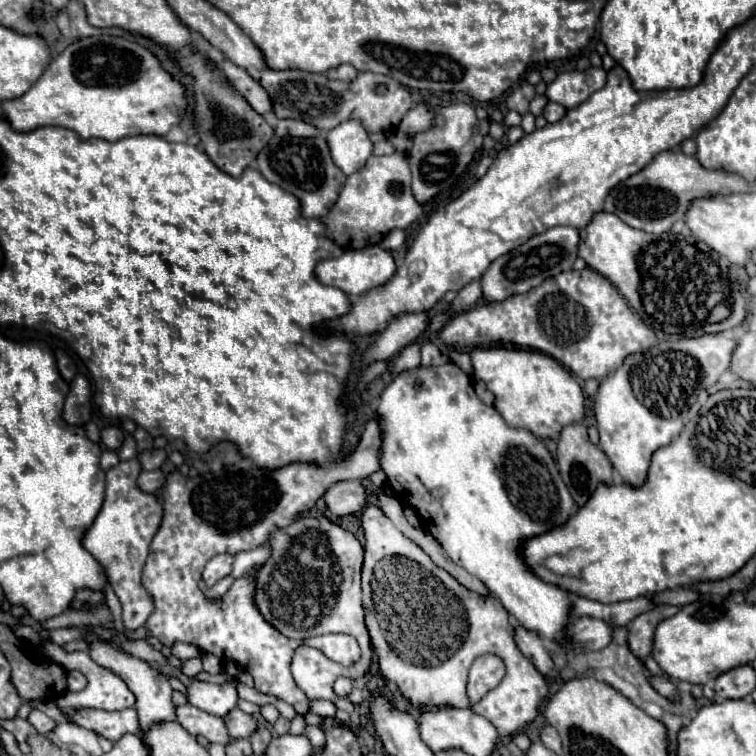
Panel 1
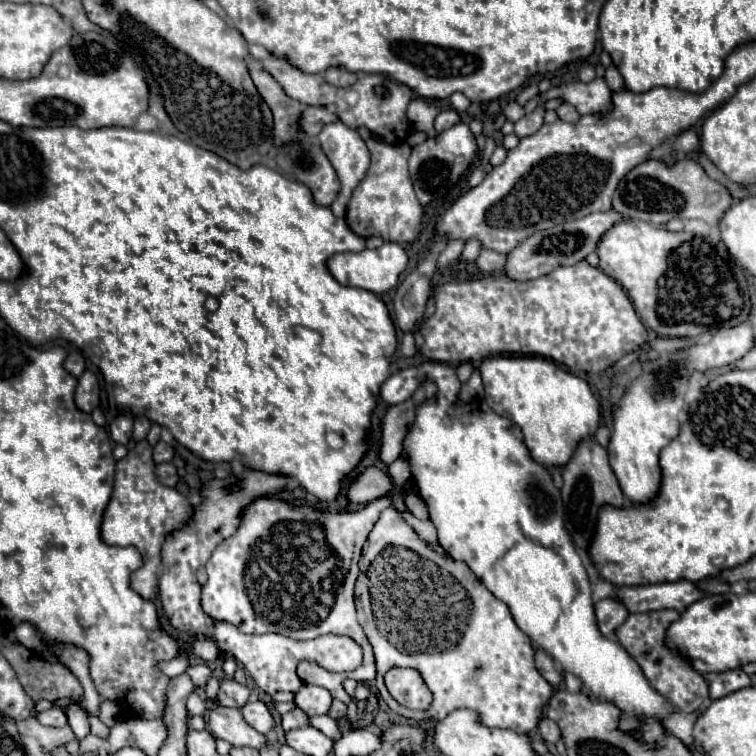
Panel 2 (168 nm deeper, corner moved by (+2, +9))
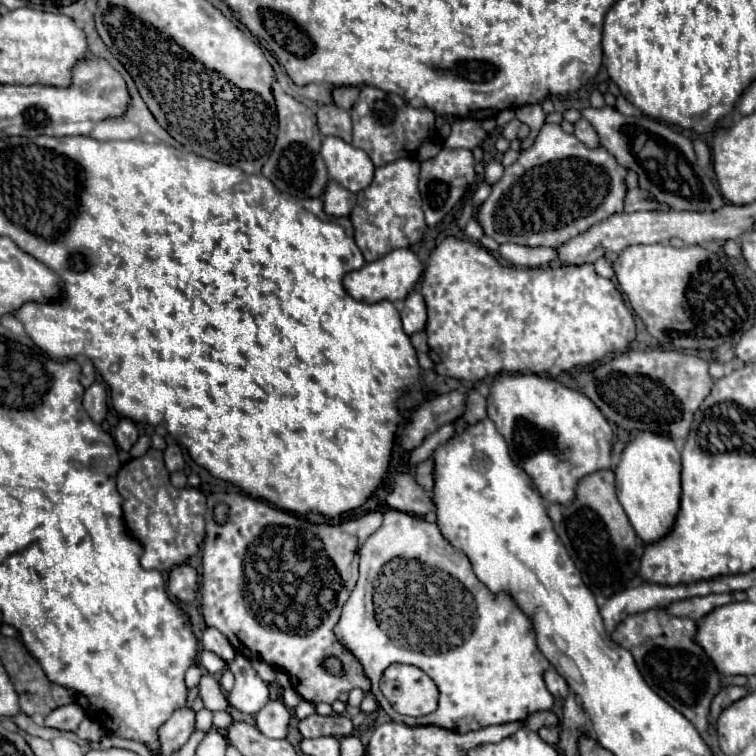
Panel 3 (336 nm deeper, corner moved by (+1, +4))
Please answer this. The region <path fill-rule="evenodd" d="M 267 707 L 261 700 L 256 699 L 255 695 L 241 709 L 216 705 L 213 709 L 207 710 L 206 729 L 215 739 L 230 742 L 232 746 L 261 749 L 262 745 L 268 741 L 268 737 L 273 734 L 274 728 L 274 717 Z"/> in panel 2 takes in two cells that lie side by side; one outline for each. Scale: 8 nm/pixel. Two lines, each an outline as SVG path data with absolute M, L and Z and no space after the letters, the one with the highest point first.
M255 695L241 707L241 715L245 723L253 727L260 734L270 736L273 734L274 720L271 712L261 700L256 699Z
M216 705L207 711L206 729L215 739L230 742L232 746L249 746L256 749L261 749L268 741L268 735L260 734L245 723L238 708Z

